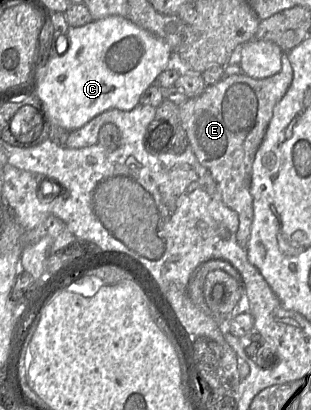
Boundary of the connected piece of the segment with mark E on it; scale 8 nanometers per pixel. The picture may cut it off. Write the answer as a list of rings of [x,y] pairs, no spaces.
[[[283,53],[280,71],[267,78],[255,79],[245,74],[224,76],[204,92],[179,106],[181,124],[189,145],[199,163],[212,175],[223,202],[238,215],[237,239],[247,245],[253,219],[253,198],[250,193],[252,164],[274,107],[286,93],[293,76],[292,66]]]

